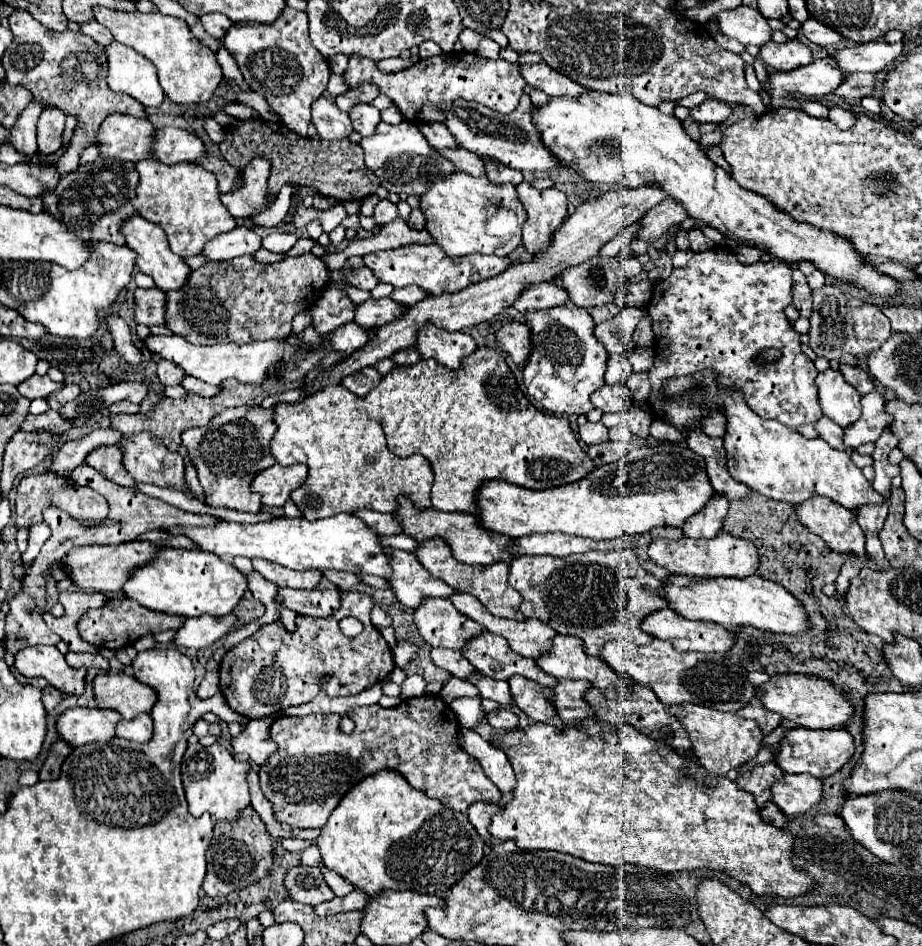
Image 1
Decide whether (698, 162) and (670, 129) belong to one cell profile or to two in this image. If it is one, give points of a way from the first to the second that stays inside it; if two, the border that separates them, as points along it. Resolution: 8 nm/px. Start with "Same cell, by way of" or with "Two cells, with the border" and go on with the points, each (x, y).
Same cell, by way of (687, 146)

